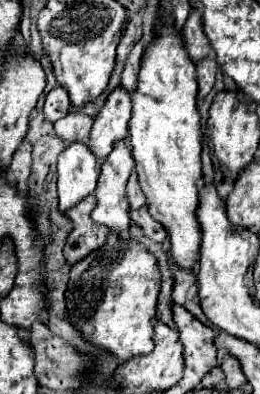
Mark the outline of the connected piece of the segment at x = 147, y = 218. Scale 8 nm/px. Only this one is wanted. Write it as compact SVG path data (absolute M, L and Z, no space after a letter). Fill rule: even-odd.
M143 206L141 210L131 210L131 220L143 228L143 232L145 232L145 236L149 240L153 240L153 242L165 242L167 230L149 214L147 206Z

